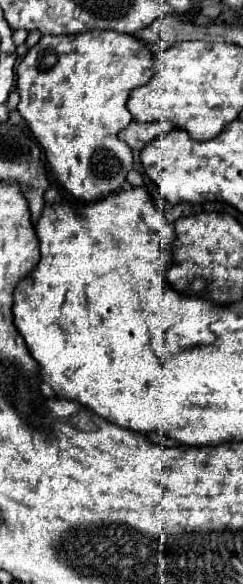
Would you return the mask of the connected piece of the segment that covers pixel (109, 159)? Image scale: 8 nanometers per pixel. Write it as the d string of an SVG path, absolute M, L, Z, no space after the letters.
M96 30L84 34L42 36L36 46L28 50L22 64L16 70L16 88L20 92L18 110L28 122L32 134L46 152L52 174L74 198L82 202L94 202L106 194L122 190L126 174L132 168L132 150L126 142L118 140L118 132L132 122L132 114L126 108L130 90L146 84L156 74L156 56L144 42L128 34L114 30Z

